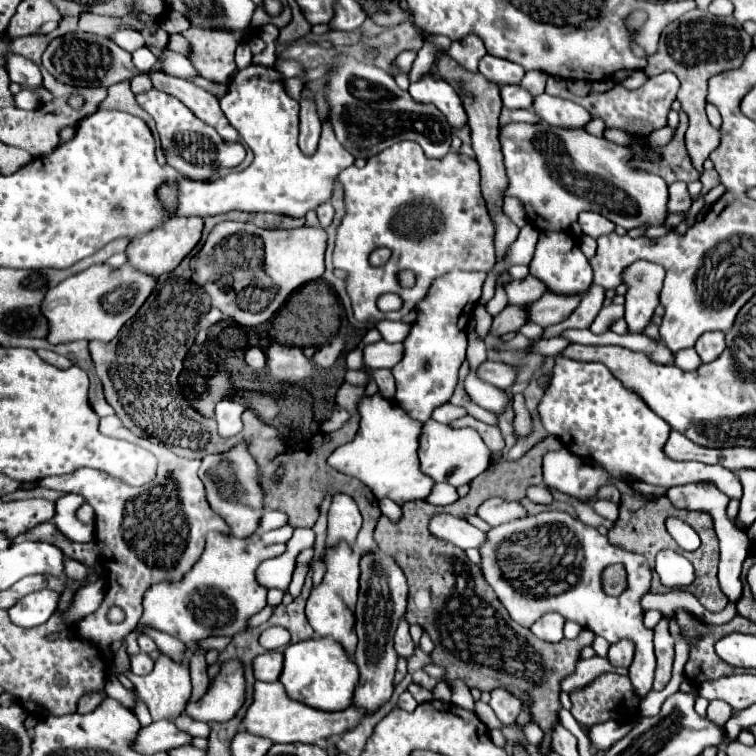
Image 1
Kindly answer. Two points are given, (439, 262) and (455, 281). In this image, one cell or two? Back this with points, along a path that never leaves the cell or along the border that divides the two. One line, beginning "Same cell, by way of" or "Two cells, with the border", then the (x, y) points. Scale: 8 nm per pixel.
Two cells, with the border (416, 307), (418, 303), (421, 303), (421, 300), (427, 297), (436, 279), (452, 272), (454, 269), (487, 273)

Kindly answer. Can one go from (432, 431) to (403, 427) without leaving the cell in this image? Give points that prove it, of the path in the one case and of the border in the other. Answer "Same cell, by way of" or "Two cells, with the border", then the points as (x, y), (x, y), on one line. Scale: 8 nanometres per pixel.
Two cells, with the border (422, 425), (418, 449), (420, 467), (421, 470), (425, 472), (425, 474), (428, 474), (431, 478), (433, 478), (433, 480), (436, 483)

